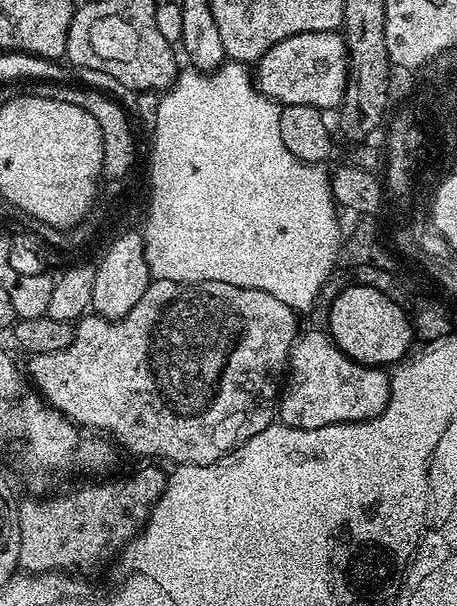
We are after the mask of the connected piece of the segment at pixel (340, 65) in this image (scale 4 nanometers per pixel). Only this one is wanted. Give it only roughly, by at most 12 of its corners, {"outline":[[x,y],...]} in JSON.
{"outline":[[340,31],[298,33],[254,64],[283,106],[339,108],[348,87]]}

